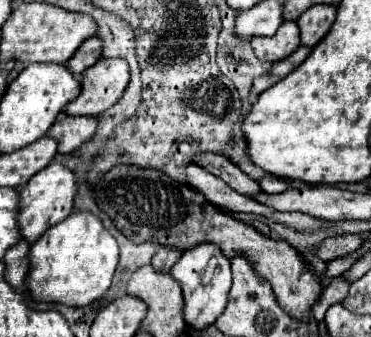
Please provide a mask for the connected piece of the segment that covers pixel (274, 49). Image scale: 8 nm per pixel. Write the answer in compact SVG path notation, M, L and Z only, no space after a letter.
M290 20L290 22L284 22L274 36L254 36L250 42L252 42L254 54L260 60L278 62L278 60L290 56L300 46L298 26L296 26L296 22Z

